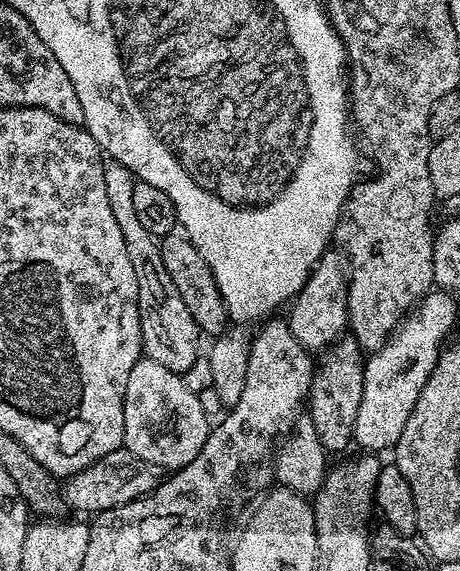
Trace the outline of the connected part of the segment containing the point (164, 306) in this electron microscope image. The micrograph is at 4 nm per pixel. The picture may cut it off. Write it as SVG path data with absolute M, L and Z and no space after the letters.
M104 159L105 194L109 194L109 206L113 210L113 218L117 218L117 226L121 226L121 238L125 238L125 250L129 254L129 263L133 265L133 274L137 274L137 302L139 303L139 325L143 339L143 351L146 359L165 366L170 372L186 374L201 354L199 336L201 330L189 314L189 306L177 294L177 286L169 278L165 270L165 262L161 262L159 240L137 219L133 207L133 190L137 183L134 174L121 162Z

